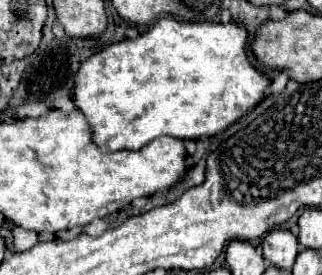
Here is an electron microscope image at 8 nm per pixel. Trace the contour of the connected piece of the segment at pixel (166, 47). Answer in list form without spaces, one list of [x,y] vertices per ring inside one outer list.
[[[160,18],[148,32],[140,34],[134,40],[122,40],[116,44],[110,44],[106,48],[102,48],[100,52],[92,54],[88,60],[84,60],[74,76],[74,88],[72,88],[72,100],[74,106],[88,118],[90,126],[92,126],[92,142],[100,148],[106,148],[108,152],[118,152],[118,150],[140,150],[144,148],[148,142],[152,142],[152,138],[158,136],[172,136],[172,138],[180,138],[180,140],[198,140],[202,136],[214,136],[220,130],[232,126],[236,120],[240,120],[250,108],[254,108],[262,98],[264,98],[264,90],[270,86],[270,80],[266,76],[262,76],[250,62],[250,54],[248,54],[248,34],[242,26],[230,22],[230,24],[212,24],[212,22],[178,22],[174,18]]]

